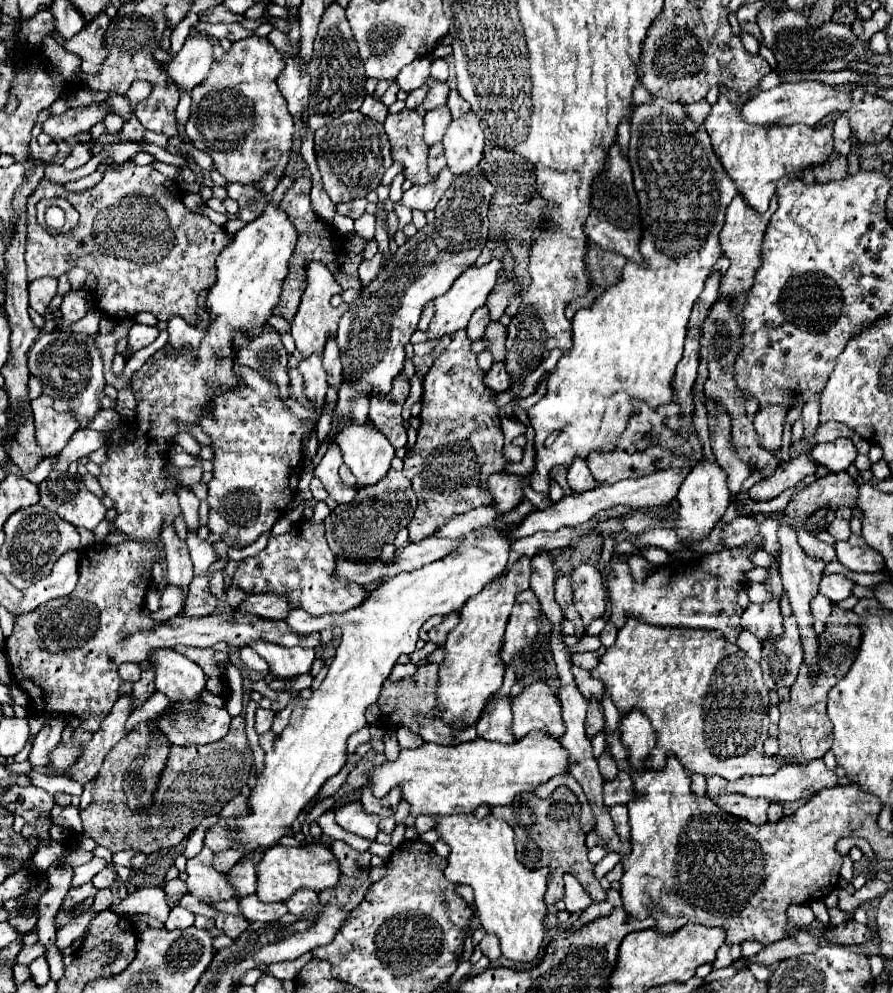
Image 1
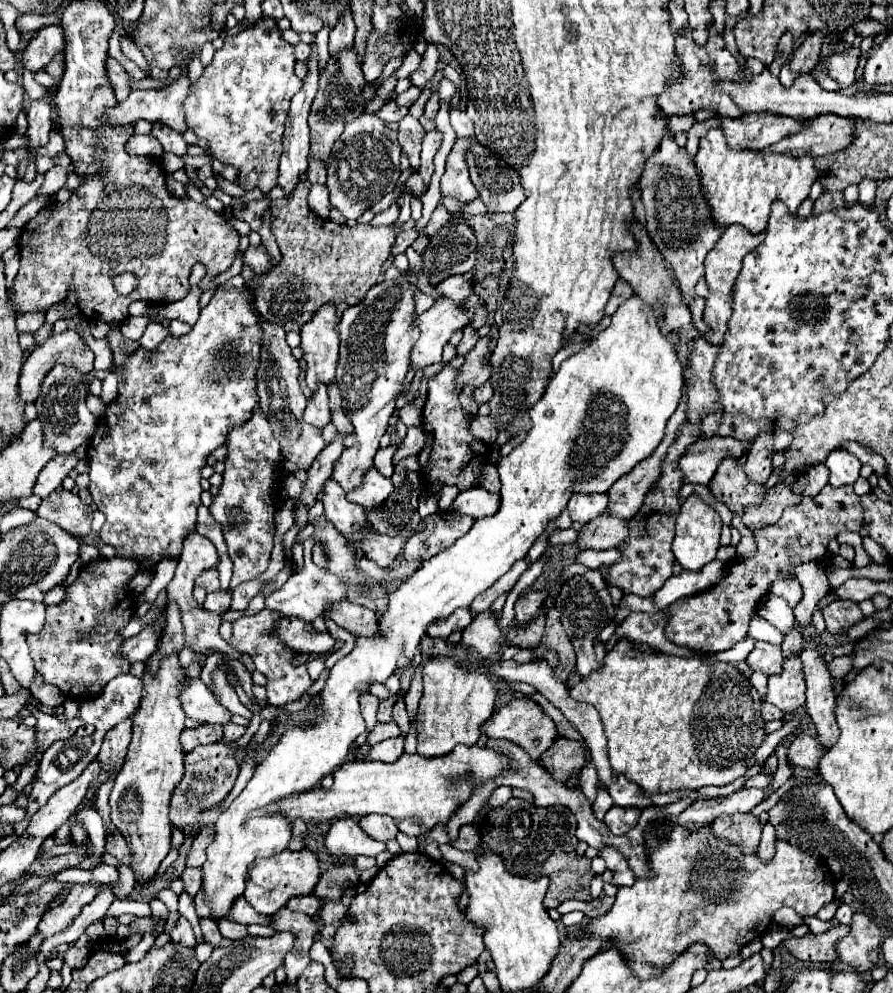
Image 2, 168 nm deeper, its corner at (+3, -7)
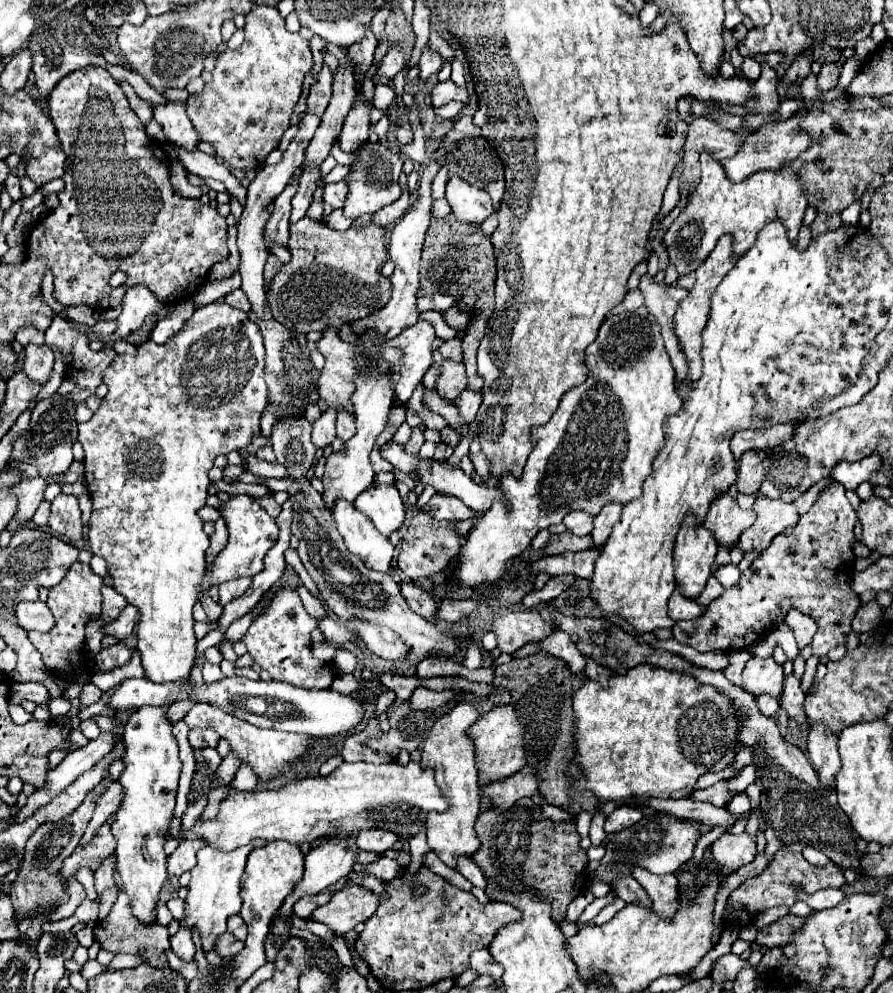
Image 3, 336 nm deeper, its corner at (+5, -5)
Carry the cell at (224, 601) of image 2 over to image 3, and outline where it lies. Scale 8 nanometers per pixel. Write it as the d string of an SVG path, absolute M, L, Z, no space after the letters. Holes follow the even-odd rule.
M246 577L246 579L236 579L236 581L228 581L228 583L222 583L222 585L218 587L218 591L220 591L220 603L222 603L222 605L226 605L226 603L230 603L234 597L244 595L250 583L252 583L252 579L250 579L250 577Z

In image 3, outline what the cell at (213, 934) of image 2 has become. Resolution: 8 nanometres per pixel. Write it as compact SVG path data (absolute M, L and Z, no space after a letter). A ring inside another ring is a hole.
M224 933L220 939L218 939L218 947L216 947L216 953L220 957L234 957L236 953L240 953L244 949L244 943L238 941L236 937L232 937L232 933Z

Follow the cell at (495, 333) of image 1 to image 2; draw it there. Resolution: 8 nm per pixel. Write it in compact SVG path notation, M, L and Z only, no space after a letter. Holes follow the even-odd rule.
M486 335L486 337L480 337L476 347L466 355L466 363L460 367L460 375L458 375L460 387L466 387L466 385L478 387L480 383L490 379L492 367L490 367L488 351L490 351L490 337Z

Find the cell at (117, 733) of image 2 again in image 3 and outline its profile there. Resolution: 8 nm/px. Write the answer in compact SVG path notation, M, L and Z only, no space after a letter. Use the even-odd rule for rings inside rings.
M106 775L104 781L94 791L88 793L86 801L70 817L66 817L64 821L60 821L60 829L58 829L58 823L44 825L44 827L40 827L28 839L28 845L26 845L26 851L24 851L24 865L18 871L16 881L8 889L8 895L10 895L10 901L12 901L14 913L18 917L24 917L24 919L40 919L40 917L48 917L58 907L58 901L66 893L66 881L64 881L64 877L60 877L60 865L78 847L78 843L80 843L80 839L82 839L84 831L86 831L86 825L92 819L92 813L94 813L94 807L96 807L96 799L110 785L112 785L112 777Z

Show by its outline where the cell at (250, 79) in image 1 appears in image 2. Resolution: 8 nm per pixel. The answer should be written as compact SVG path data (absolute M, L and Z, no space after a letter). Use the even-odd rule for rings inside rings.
M258 19L256 27L250 27L236 37L226 37L224 47L214 53L212 63L194 83L194 89L184 103L188 127L198 139L208 141L214 159L238 169L236 185L244 191L260 189L262 193L268 193L278 185L278 161L282 155L282 133L286 129L290 99L302 87L302 79L294 73L294 63L294 49L280 37L274 19Z

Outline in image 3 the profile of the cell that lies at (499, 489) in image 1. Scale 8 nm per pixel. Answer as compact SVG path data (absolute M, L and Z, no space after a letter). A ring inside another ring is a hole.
M434 495L424 507L424 513L428 513L430 517L436 517L438 521L464 521L474 517L472 509L468 509L460 499L456 497L448 497L448 495Z

